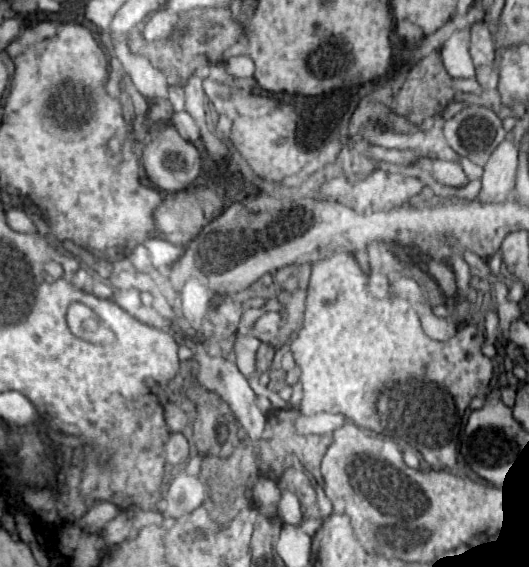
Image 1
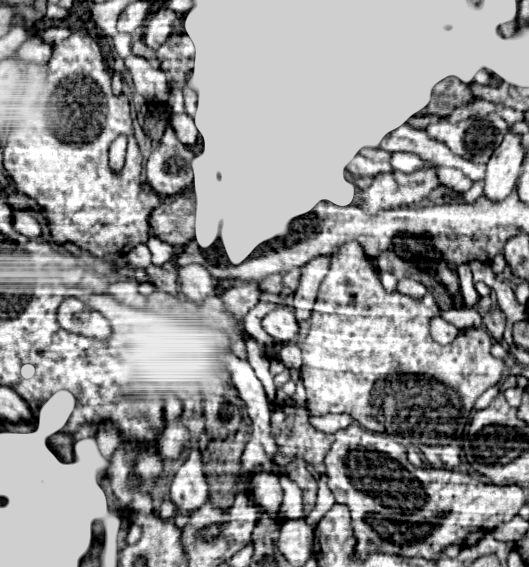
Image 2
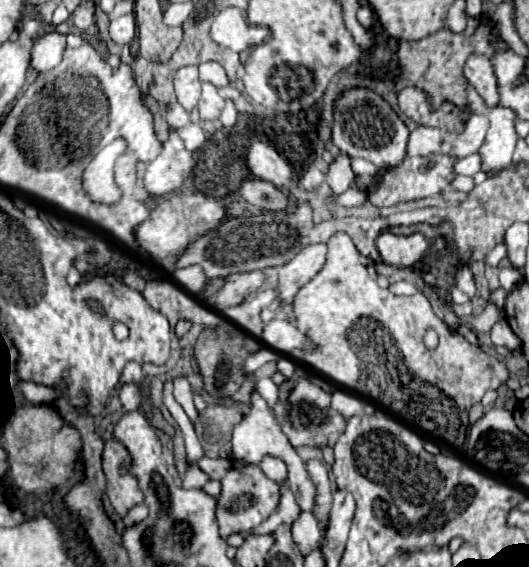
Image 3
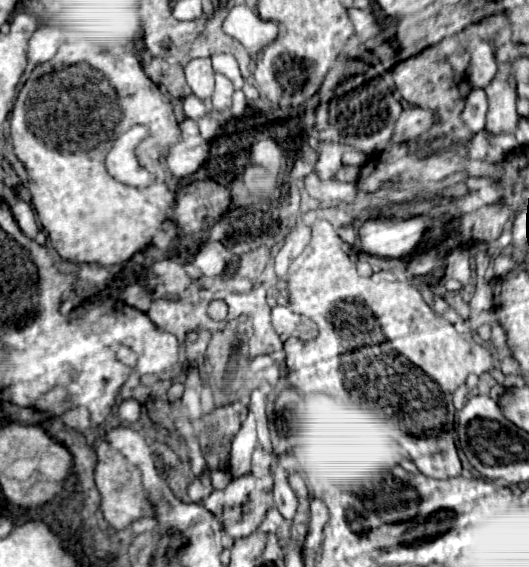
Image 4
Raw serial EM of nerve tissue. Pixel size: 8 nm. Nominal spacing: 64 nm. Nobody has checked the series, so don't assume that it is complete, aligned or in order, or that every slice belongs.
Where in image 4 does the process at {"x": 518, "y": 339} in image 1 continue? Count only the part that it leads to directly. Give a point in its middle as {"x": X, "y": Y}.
{"x": 477, "y": 317}

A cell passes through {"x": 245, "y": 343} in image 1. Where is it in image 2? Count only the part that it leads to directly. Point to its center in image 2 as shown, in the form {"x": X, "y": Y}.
{"x": 259, "y": 361}

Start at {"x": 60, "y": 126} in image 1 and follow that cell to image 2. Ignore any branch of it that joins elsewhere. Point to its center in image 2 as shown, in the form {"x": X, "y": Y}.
{"x": 59, "y": 154}

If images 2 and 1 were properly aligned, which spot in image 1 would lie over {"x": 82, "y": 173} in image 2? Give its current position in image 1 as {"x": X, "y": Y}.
{"x": 75, "y": 167}

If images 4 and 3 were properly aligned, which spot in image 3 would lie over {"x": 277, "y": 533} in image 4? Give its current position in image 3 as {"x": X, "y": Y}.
{"x": 294, "y": 527}

